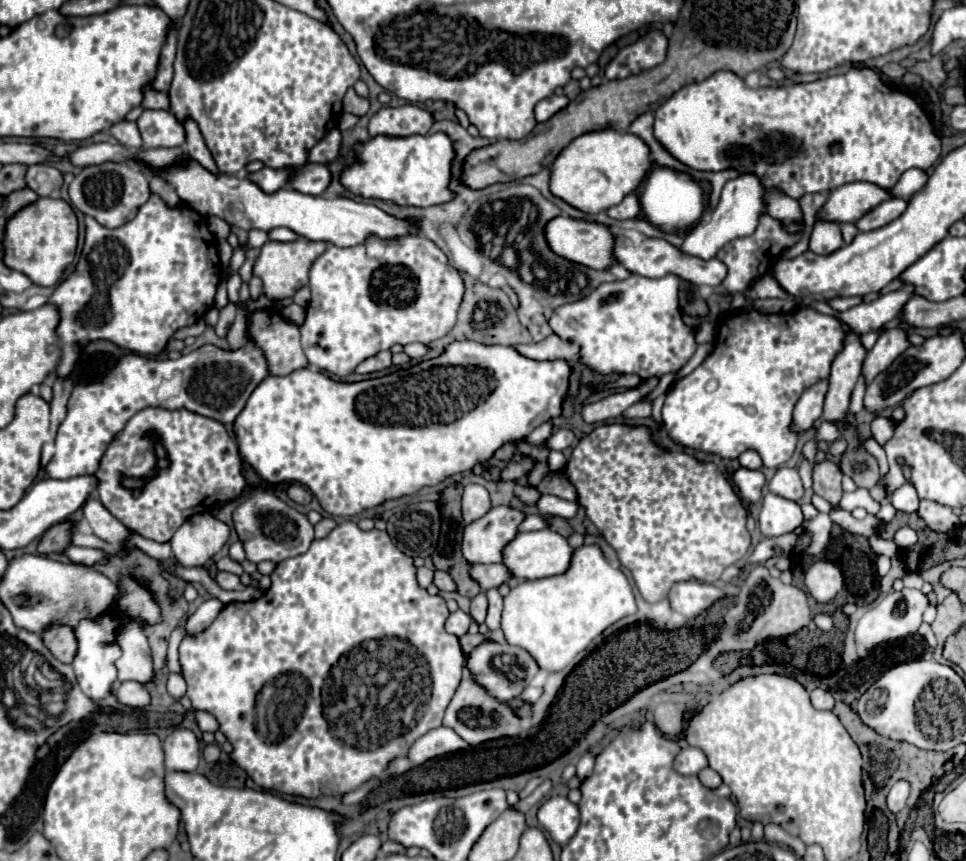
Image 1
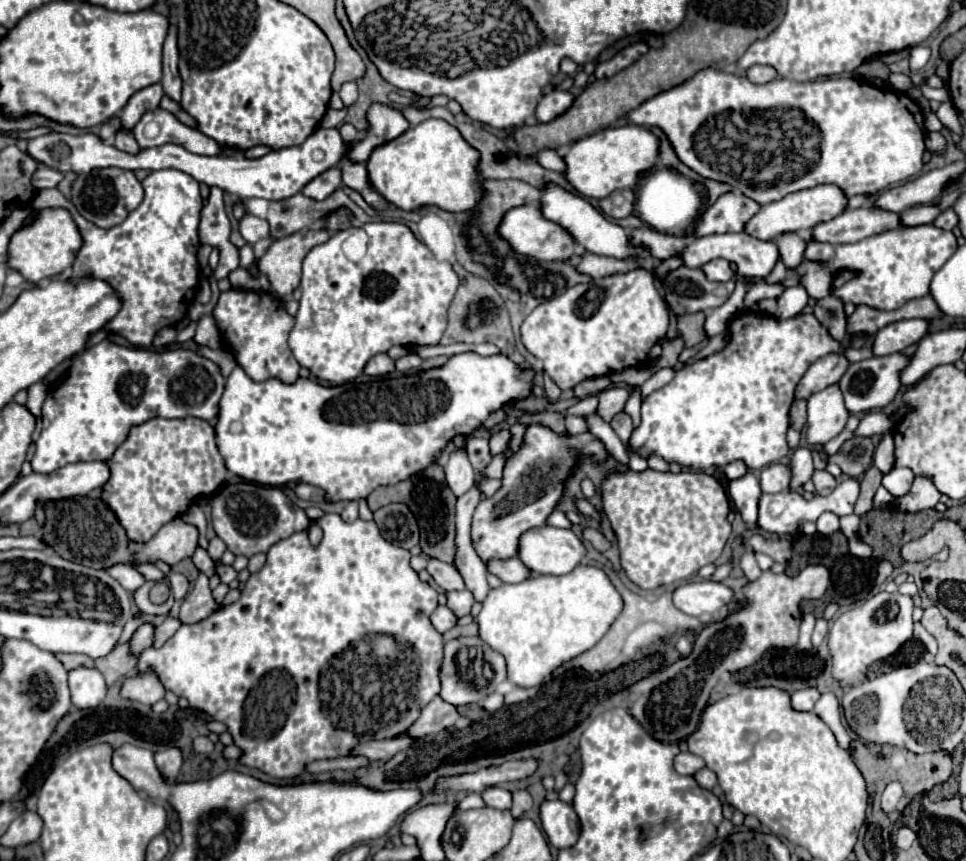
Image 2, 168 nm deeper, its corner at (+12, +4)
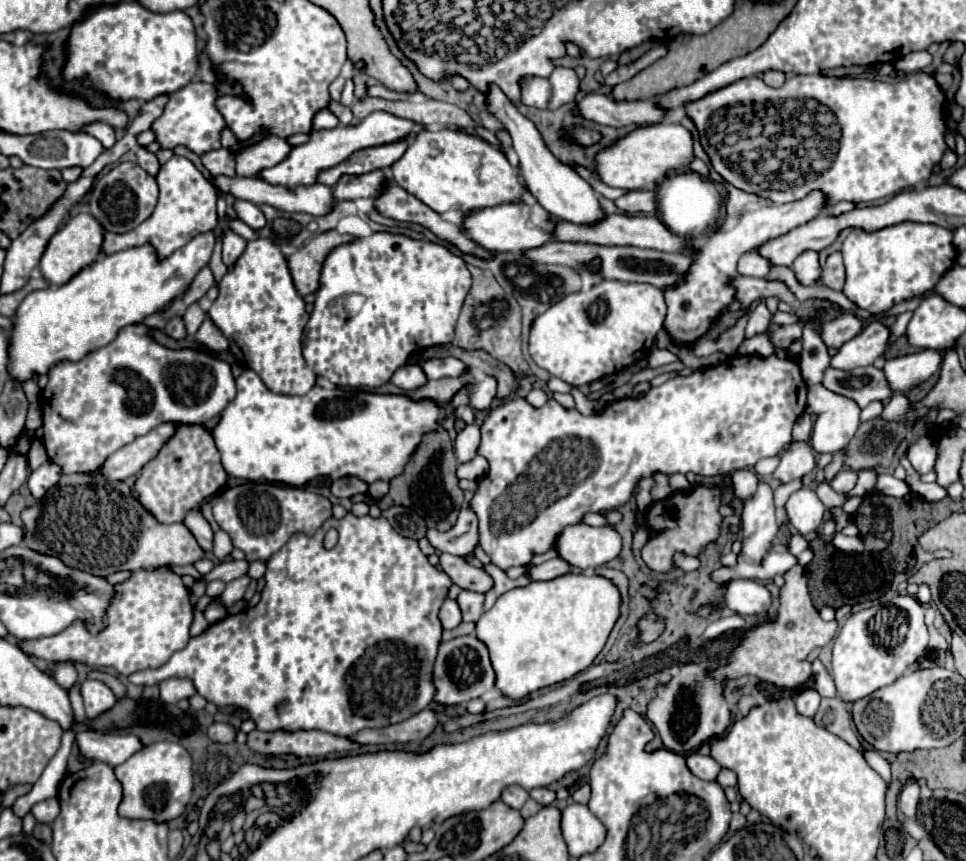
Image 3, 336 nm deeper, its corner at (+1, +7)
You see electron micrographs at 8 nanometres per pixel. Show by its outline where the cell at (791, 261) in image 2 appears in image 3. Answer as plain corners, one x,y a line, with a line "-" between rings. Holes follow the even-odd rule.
807,251
807,253
801,253
795,263
793,263
793,271
797,275
797,279
803,283
803,285
813,285
819,275
821,275
821,267
819,267
819,255
815,251

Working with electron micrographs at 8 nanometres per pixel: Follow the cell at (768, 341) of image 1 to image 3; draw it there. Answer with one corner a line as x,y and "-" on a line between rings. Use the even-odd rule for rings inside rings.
797,339
787,349
775,349
775,353
771,353
769,357
753,357
753,355
729,357
727,361
723,361
723,363
719,363
715,367
707,367
705,371
697,369
691,375
675,377
671,381
665,381
659,387
651,387
651,391
645,397
641,397
641,399
619,399
619,401
613,401
601,413
595,413
595,415
589,415
589,417
581,415
575,409
563,409
555,399
549,399
539,409
533,409
525,399
509,399
509,401
497,405
495,409
491,409
487,413
487,417
485,417
485,421
481,425
481,445
479,445
479,455
483,455
489,461
491,469
489,469
487,477
479,481
481,489
475,493
475,497
471,501
471,509
479,517
479,537
481,537
483,551
503,571
509,569
509,567
527,565
535,555
549,551
553,547
553,543
555,543
555,537
563,531
563,527
579,523
585,513
589,513
589,511
599,513
599,511
609,511
609,509
621,507
633,495
633,487
637,485
639,477
651,477
655,471
663,471
667,475
677,473
677,471
679,473
693,471
693,473
705,475
705,477
727,475
727,473
737,471
737,469
753,467
763,457
777,455
781,451
781,447
791,441
791,429
793,429
797,417
805,411
805,403
807,403
807,385
803,381
801,363
799,363
801,361
801,353
803,353
803,341
-
777,351
783,351
785,357
779,357

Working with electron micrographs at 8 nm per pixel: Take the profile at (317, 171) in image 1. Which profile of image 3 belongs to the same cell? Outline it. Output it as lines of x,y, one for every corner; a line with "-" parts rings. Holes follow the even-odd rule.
371,171
359,177
341,177
331,189
335,199
359,199
359,197
377,197
383,189
385,175
383,171

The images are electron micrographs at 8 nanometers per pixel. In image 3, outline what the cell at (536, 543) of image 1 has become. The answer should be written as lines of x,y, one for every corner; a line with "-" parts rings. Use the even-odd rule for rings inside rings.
585,523
569,525
555,541
555,551
571,567
583,571
609,563
621,551
621,537
611,527
589,527

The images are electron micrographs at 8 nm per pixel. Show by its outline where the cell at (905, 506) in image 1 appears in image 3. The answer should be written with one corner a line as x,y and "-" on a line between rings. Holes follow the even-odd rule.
921,437
917,443
913,443
909,447
909,453
907,453
913,469
919,473
919,475
925,475
933,469
935,465
935,457
937,457
937,443
933,443
929,437

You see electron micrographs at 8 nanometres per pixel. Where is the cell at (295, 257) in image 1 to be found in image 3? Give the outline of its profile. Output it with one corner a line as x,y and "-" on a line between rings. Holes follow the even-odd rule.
335,229
315,235
309,243
297,249
293,255
287,257
287,265
293,277
293,285
299,295
313,293
319,287
319,271
321,265
331,249
337,245
353,241
353,235
341,235

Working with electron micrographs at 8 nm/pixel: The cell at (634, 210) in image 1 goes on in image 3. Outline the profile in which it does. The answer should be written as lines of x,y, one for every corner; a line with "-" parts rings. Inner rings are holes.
629,191
625,195
621,195
619,199
615,199
615,205
627,213
627,215
635,215
635,213
655,213
655,193
653,191

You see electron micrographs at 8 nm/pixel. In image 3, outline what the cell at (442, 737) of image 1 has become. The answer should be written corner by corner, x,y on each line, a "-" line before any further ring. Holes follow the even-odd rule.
251,731
247,735
247,747
257,753
295,753
299,757
317,757
325,759
333,753
349,753
359,749
357,741
335,737
331,733
323,731
275,731
275,733
263,733
263,731

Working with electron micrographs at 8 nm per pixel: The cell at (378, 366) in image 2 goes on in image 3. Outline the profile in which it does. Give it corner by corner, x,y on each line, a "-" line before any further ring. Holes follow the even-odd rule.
403,365
403,369
397,369
395,373
393,373
393,377
391,377
391,383
395,383
397,387
401,387
401,389
405,389
405,391
409,391
409,389
417,389
417,387
421,387
423,383
427,381
427,377
425,377
425,373
421,371
421,367
419,365

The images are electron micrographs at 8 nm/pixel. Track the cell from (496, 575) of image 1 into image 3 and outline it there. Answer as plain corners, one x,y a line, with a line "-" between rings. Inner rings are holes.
555,557
555,559
549,559
541,565
529,565
527,575
533,581
547,581
547,579
555,579
559,575
565,575
567,571
569,571
569,565
563,559

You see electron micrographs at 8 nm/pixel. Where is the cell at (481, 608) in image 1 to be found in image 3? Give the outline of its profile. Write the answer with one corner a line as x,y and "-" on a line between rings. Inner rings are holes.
461,591
457,597
457,603
463,613
463,621
477,621
483,615
483,593
475,591

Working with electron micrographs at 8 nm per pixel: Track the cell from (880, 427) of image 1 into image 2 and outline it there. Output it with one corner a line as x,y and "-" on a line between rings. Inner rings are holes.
886,434
880,442
880,446
876,448
874,466
882,472
890,472
894,468
894,440
890,434

